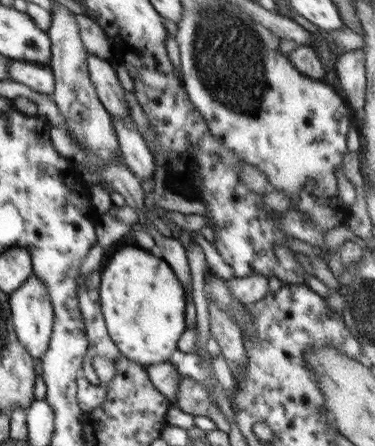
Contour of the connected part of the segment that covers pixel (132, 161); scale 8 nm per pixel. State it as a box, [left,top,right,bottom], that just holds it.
[112,116,156,183]

